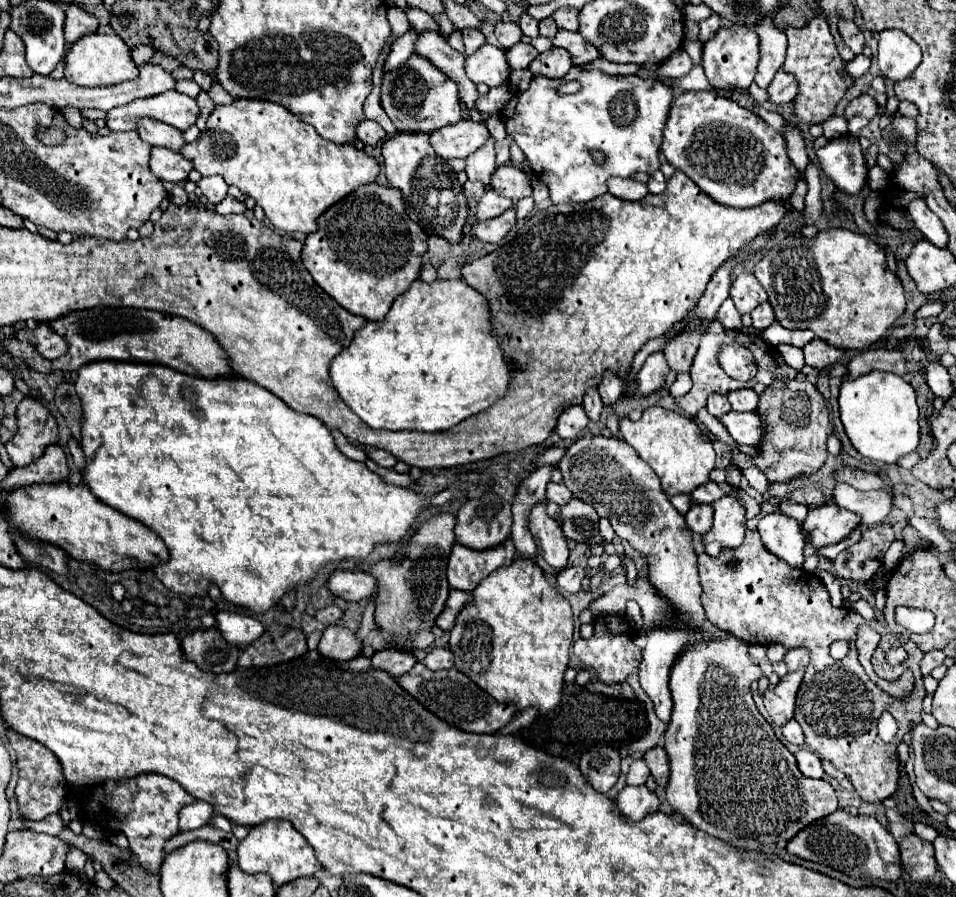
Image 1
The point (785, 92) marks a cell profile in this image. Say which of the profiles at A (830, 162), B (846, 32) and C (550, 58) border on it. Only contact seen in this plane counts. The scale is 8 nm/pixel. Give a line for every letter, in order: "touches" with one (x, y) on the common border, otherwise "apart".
A: apart
B: apart
C: apart

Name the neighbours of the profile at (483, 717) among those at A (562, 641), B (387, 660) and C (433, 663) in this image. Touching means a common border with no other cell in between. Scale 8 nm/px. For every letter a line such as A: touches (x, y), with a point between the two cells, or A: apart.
A: touches (483, 689)
B: touches (407, 671)
C: touches (432, 669)

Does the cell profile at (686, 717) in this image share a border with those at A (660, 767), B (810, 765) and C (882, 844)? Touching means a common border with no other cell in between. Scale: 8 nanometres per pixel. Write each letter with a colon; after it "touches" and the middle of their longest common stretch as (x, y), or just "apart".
A: touches (668, 764)
B: touches (801, 772)
C: touches (813, 821)

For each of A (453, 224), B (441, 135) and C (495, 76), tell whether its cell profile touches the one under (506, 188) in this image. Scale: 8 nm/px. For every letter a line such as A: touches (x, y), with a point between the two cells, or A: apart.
A: apart
B: apart
C: apart

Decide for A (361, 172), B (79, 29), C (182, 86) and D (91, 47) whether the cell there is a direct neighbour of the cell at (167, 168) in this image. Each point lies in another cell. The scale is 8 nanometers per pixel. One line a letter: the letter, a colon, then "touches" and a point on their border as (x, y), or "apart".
A: touches (187, 158)
B: apart
C: apart
D: apart

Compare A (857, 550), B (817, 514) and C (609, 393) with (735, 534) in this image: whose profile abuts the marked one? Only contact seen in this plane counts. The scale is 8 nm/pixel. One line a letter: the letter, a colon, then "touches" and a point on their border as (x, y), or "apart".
A: apart
B: apart
C: apart

